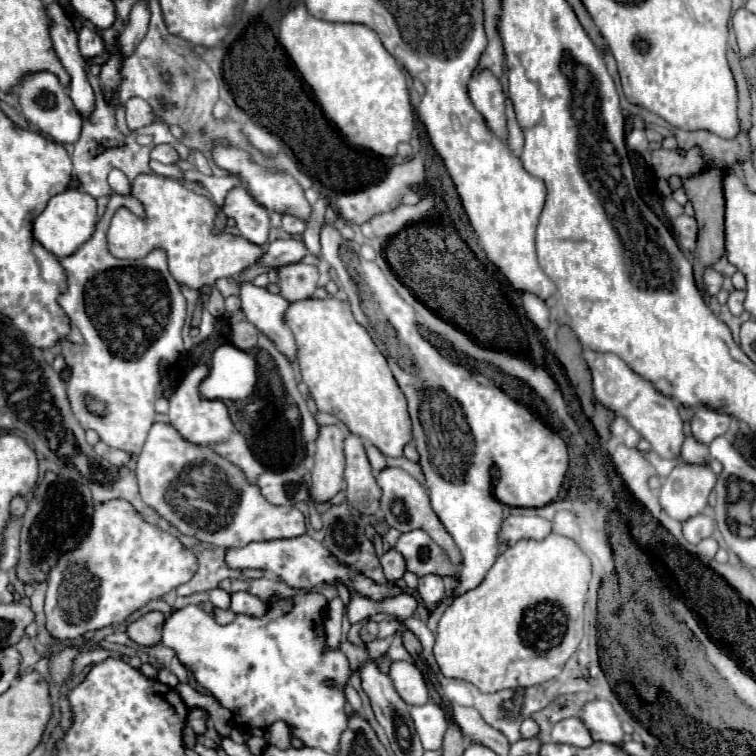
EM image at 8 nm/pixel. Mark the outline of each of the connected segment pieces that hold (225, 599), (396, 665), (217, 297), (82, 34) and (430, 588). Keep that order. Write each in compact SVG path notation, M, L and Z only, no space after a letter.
M216 587L208 595L210 595L210 603L214 607L220 607L220 609L228 609L230 607L230 593L226 593L226 591L222 591L222 589Z
M392 661L388 675L394 681L396 691L400 693L400 697L408 705L424 705L424 703L430 701L424 677L422 677L422 673L418 671L418 667L414 663L410 663L410 661Z
M216 287L210 291L210 297L208 297L208 303L206 303L206 309L208 309L214 317L220 317L220 315L224 313L224 297L218 293Z
M82 27L78 31L78 45L80 45L80 53L86 59L92 59L92 57L98 57L104 53L104 43L102 43L100 33L90 27Z
M420 577L418 595L428 613L432 613L444 597L444 583L440 581L440 577Z

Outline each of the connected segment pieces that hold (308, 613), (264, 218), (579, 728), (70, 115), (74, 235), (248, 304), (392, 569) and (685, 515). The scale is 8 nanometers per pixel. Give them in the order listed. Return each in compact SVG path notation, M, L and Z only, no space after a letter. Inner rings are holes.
M304 593L294 597L272 595L266 599L268 609L262 617L236 615L228 625L216 623L206 611L196 605L186 605L170 615L162 629L162 645L174 649L178 661L194 673L194 679L204 687L224 709L230 709L232 723L240 729L266 729L276 721L284 721L294 737L306 747L316 747L326 753L338 753L340 737L346 731L348 715L344 711L344 687L350 679L348 659L340 649L326 651L326 607L328 601L320 593ZM334 681L336 687L326 685Z
M234 187L228 191L226 201L222 211L236 221L236 227L244 239L256 245L266 245L268 243L268 231L270 231L270 219L244 189Z
M568 717L568 719L558 721L552 729L552 741L576 745L576 747L590 747L592 745L592 737L588 733L588 727L582 723L580 717Z
M38 71L38 73L28 73L20 79L16 85L16 95L20 103L20 113L24 119L36 127L42 135L52 137L56 143L76 143L80 137L82 129L82 117L76 113L72 99L68 97L66 87L58 81L58 77L50 71Z
M66 189L64 193L54 195L48 201L46 209L34 219L32 235L44 249L48 249L52 255L60 259L72 255L92 235L94 225L96 225L96 199L88 197L88 193L80 193L78 189Z
M252 283L240 285L240 299L244 317L264 333L288 361L294 361L296 343L288 325L284 325L284 309L288 309L290 303L282 295Z
M388 549L382 557L380 557L380 565L384 569L384 575L390 583L402 579L404 571L406 571L406 565L404 565L404 559L400 557L400 553L396 549Z
M680 463L660 487L660 505L672 519L684 523L702 513L714 485L716 475L708 465Z

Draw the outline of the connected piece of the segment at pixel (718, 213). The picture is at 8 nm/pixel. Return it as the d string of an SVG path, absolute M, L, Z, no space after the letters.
M710 165L706 171L684 179L684 193L694 207L694 219L698 223L698 241L694 251L698 261L694 261L694 269L696 273L702 273L706 267L712 267L724 255L724 195L720 167Z

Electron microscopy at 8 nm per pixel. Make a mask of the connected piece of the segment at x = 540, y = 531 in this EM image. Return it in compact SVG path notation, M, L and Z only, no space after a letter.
M510 515L500 531L500 541L514 545L524 537L540 539L550 533L550 521L542 517L526 517L526 515Z

